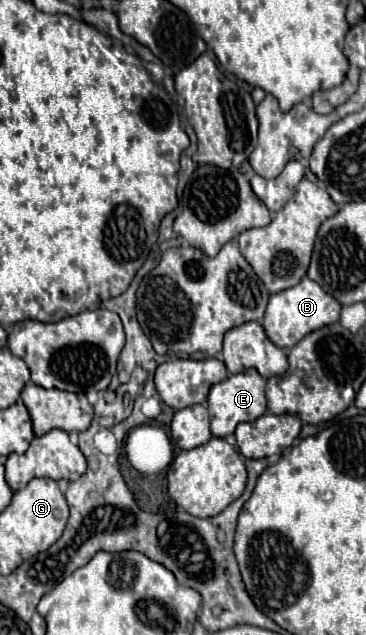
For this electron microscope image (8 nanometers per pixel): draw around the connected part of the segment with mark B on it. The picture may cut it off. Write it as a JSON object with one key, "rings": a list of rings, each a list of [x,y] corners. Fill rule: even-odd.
{"rings":[[[304,276],[300,280],[300,284],[282,290],[278,294],[270,296],[262,326],[266,330],[266,336],[278,346],[278,348],[292,348],[296,342],[300,342],[306,334],[322,328],[322,326],[330,326],[334,322],[338,322],[340,318],[340,302],[326,294],[318,282],[310,280],[308,276]]]}

